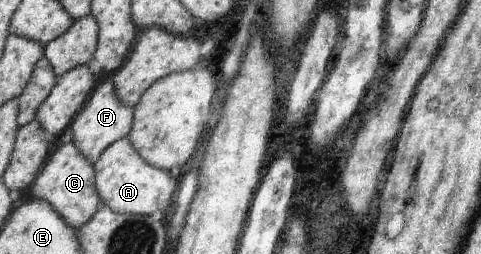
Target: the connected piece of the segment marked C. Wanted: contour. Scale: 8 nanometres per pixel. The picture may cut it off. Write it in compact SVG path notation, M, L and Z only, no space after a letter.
M67 137L63 138L63 144L51 155L49 162L44 164L44 168L35 179L34 186L32 186L32 196L51 204L70 227L73 227L76 231L79 230L103 206L96 187L94 164L84 157L76 143Z

